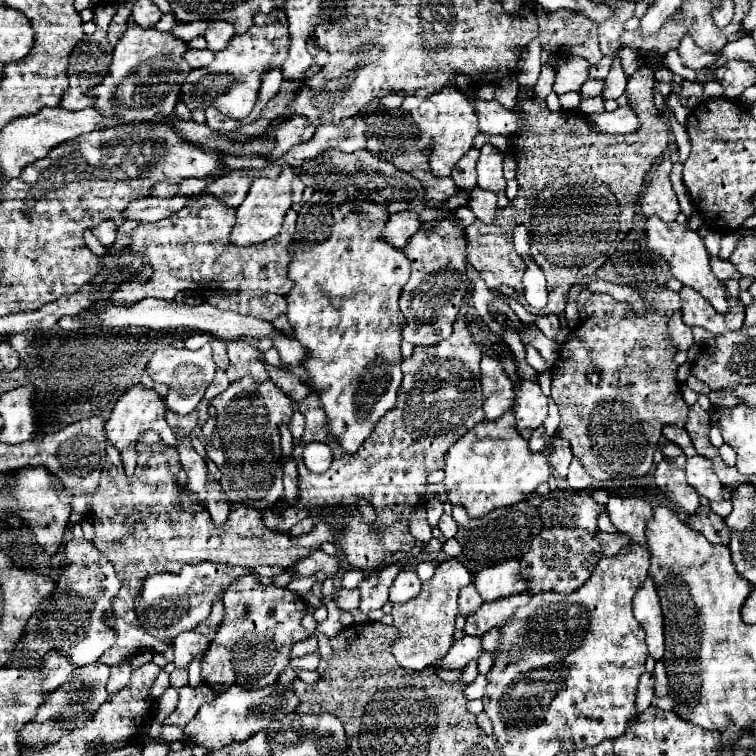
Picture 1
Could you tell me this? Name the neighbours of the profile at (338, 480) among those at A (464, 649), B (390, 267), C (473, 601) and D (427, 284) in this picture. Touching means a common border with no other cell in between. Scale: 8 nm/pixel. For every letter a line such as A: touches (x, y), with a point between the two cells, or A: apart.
A: apart
B: touches (373, 426)
C: apart
D: touches (441, 340)

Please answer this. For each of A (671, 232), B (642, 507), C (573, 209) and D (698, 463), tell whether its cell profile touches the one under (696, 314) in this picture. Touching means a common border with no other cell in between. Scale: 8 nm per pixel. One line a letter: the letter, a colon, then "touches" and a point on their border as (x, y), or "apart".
A: touches (708, 300)
B: apart
C: apart
D: apart

